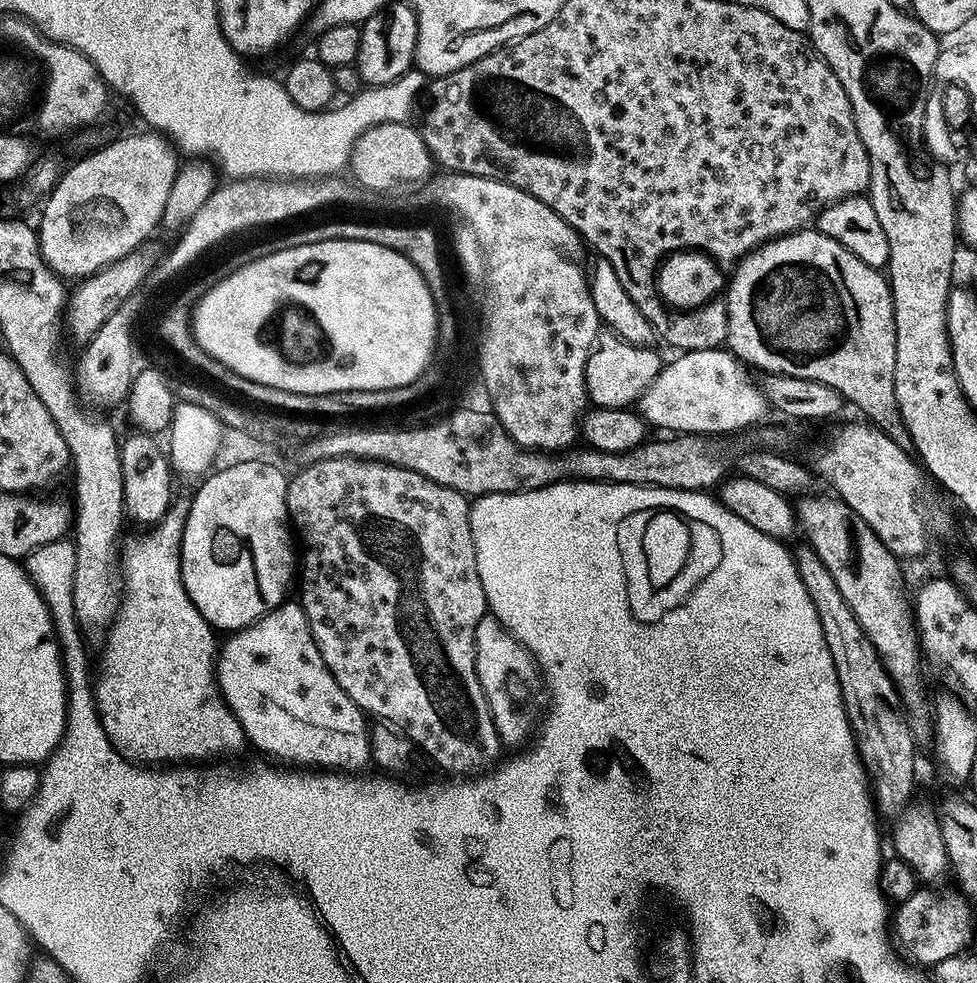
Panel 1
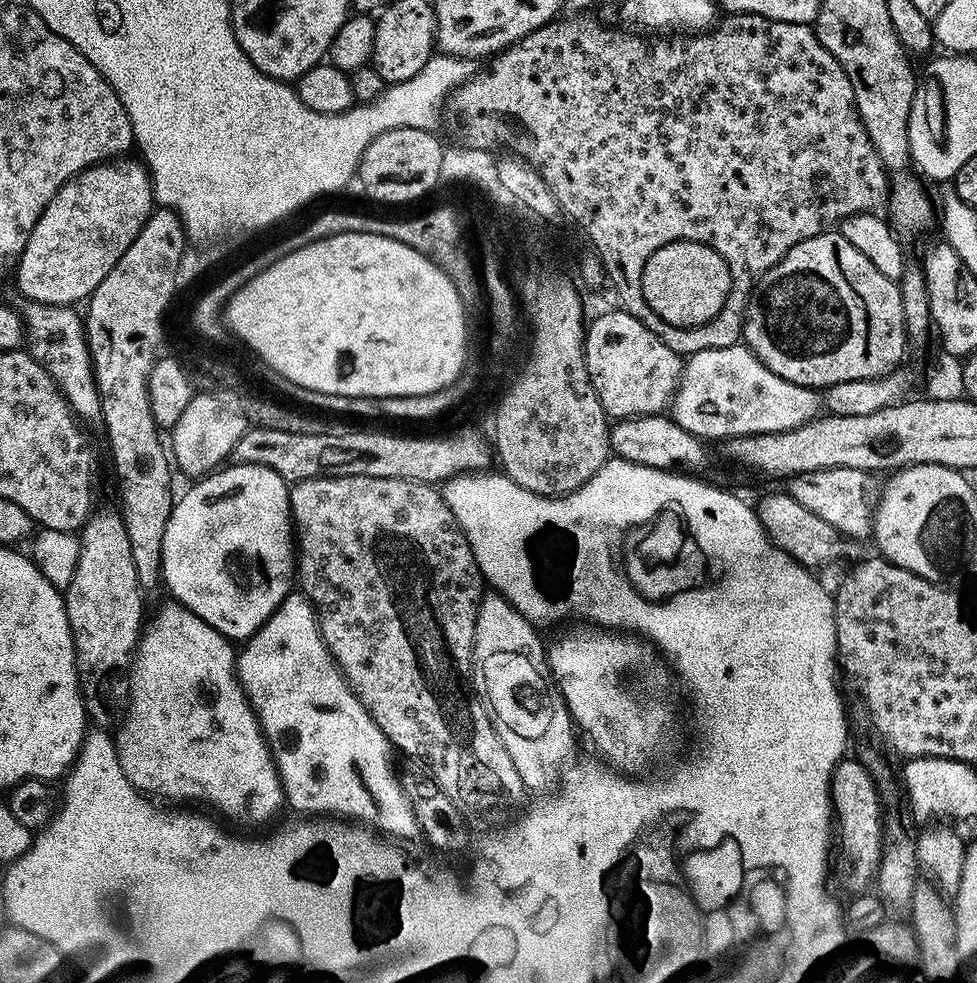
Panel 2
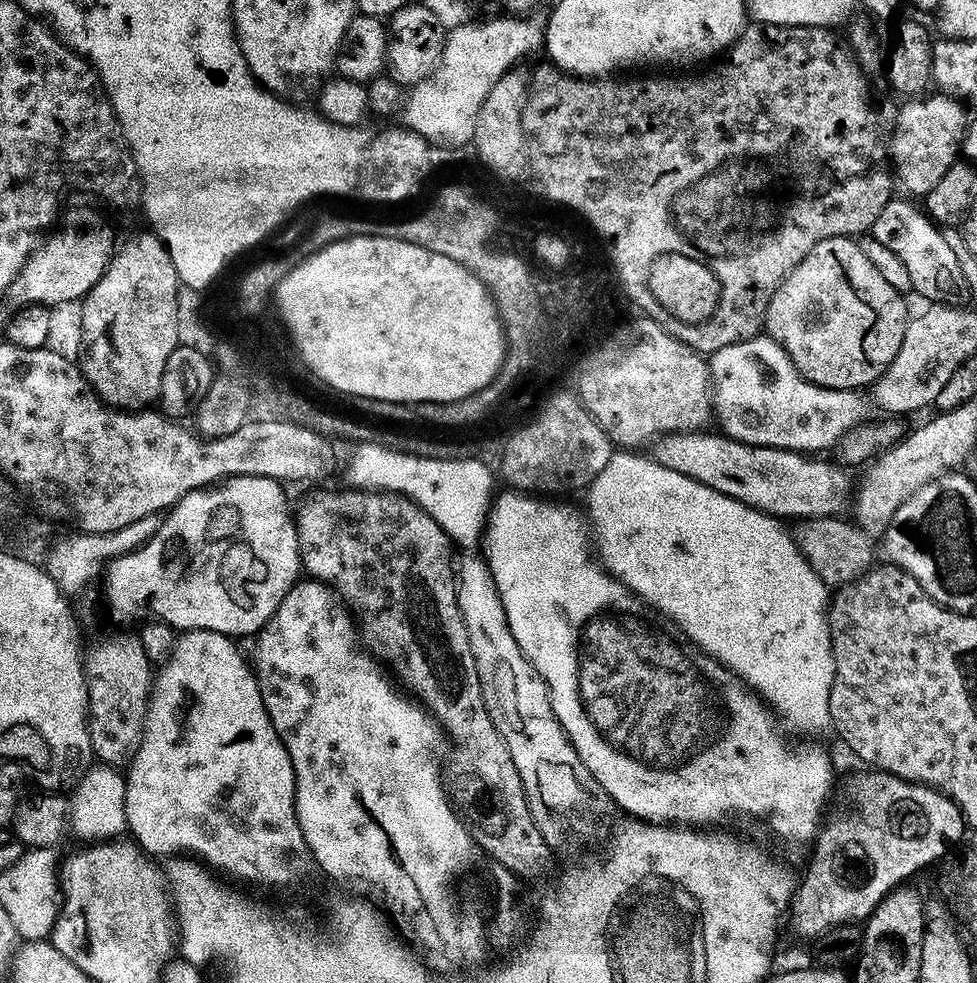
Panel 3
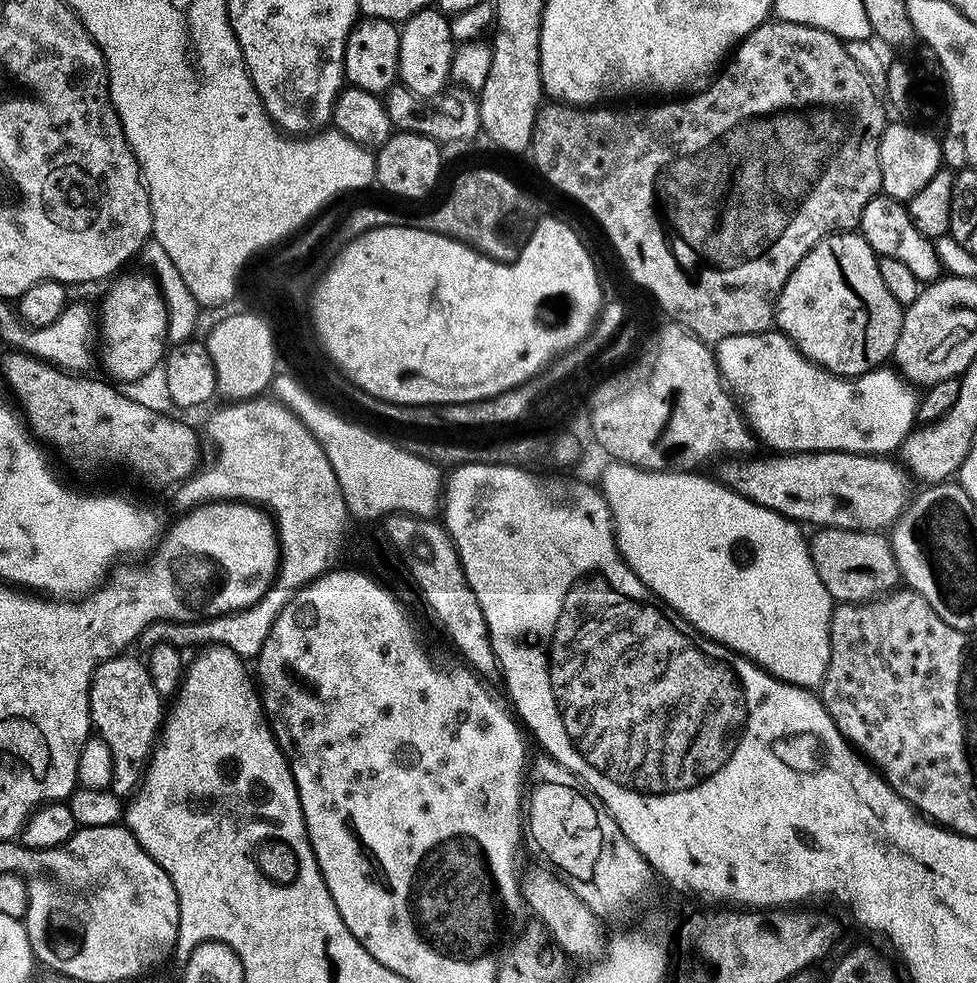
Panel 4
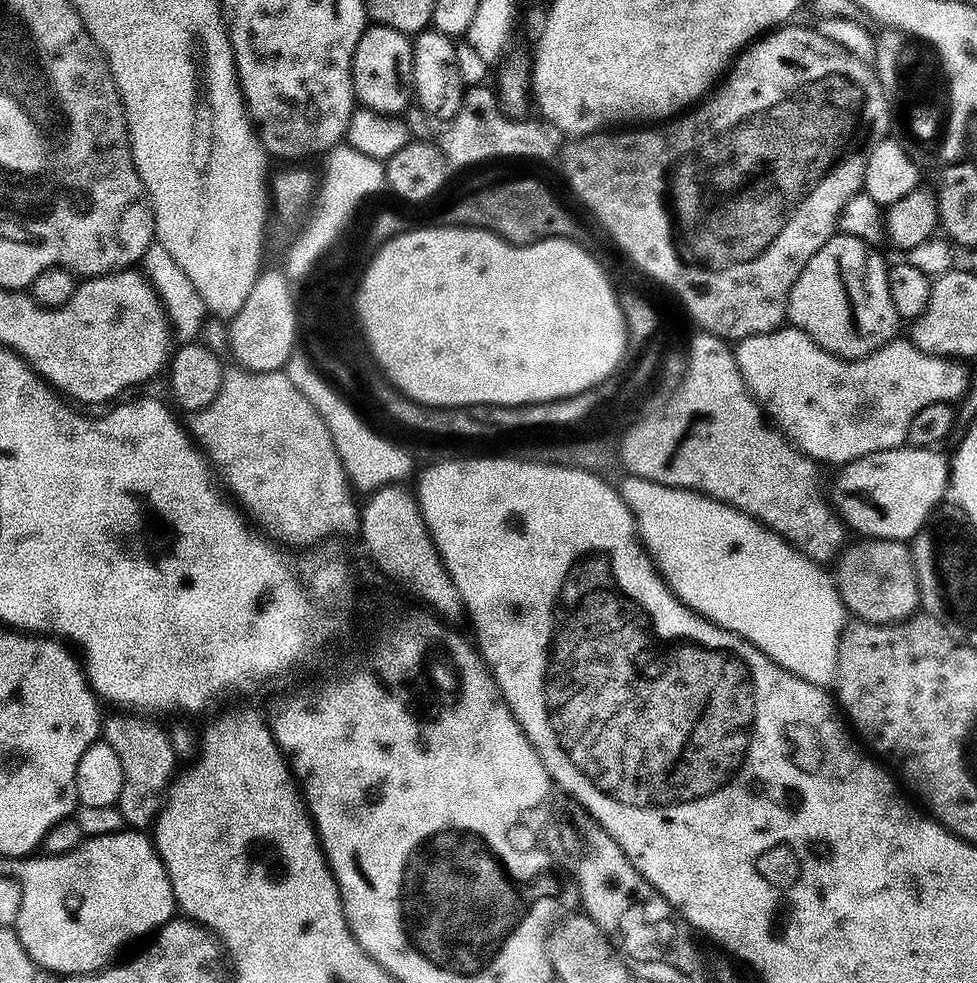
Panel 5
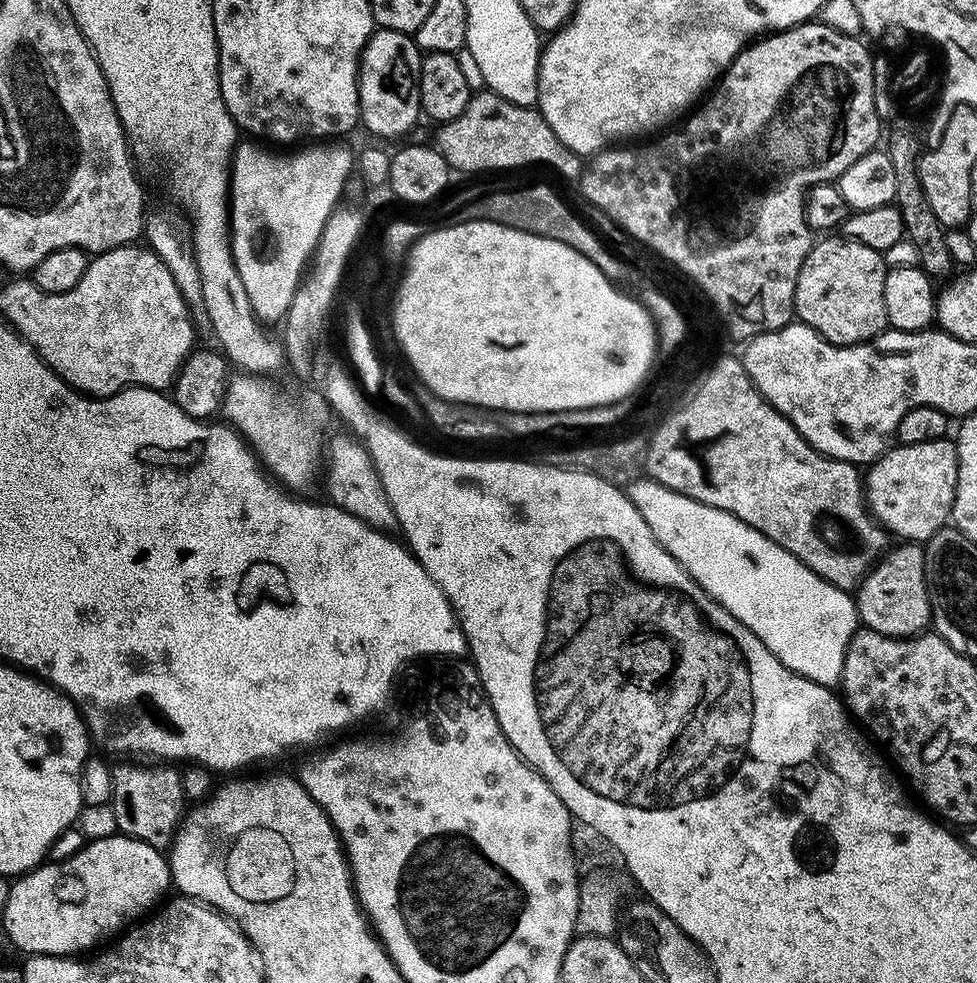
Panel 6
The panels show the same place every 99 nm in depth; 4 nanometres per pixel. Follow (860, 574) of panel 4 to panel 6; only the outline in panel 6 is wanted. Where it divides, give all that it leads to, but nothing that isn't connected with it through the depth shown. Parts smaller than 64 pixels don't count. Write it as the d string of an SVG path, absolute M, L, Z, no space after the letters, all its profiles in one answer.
M904 542L899 546L901 548L893 547L887 555L877 560L876 567L855 589L856 615L863 627L883 636L918 636L931 625L934 603L928 591L924 550L916 542Z

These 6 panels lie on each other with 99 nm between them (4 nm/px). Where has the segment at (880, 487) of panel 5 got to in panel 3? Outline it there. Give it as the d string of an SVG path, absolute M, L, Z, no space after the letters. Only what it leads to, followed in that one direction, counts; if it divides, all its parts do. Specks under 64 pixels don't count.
M701 430L698 432L667 432L651 441L651 459L657 460L666 470L678 470L686 478L698 482L702 486L710 486L718 494L726 494L746 506L756 508L767 516L785 518L807 518L809 516L839 517L844 507L849 507L854 496L854 480L848 477L849 469L839 463L831 464L824 458L813 458L802 452L791 452L788 448L771 448L738 442L719 431Z

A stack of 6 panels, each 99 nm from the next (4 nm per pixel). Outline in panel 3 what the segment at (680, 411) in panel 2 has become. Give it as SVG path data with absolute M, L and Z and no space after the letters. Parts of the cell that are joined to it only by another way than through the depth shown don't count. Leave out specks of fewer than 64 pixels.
M757 334L750 340L742 342L734 342L730 346L722 346L722 350L711 353L710 359L707 361L708 374L710 377L710 408L714 413L714 420L717 420L719 431L725 436L734 438L738 442L746 442L747 444L757 444L758 446L770 446L771 448L788 448L791 452L802 452L805 454L820 454L823 448L839 445L840 439L848 433L852 428L856 428L859 424L865 423L869 419L868 404L869 401L863 400L861 393L856 390L845 390L842 388L819 388L817 384L811 384L806 378L802 378L796 372L796 366L792 363L790 357L782 350L782 346L778 346L766 334Z

